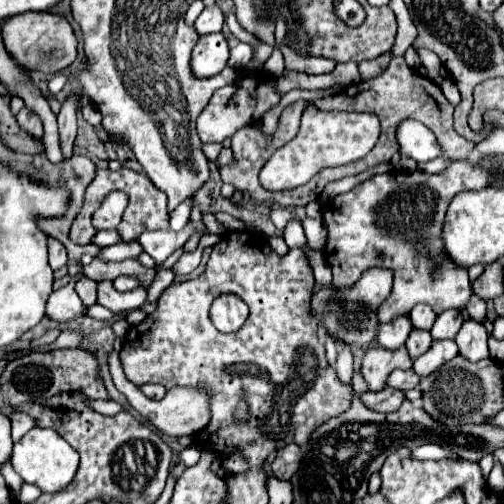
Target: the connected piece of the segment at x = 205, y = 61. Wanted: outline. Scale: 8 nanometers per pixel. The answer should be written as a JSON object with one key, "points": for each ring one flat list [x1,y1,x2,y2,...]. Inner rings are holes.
{"points":[[222,33,204,35,198,39,194,51,192,51,192,73,198,79,208,79,212,75,218,75,228,61,228,43,222,37]]}

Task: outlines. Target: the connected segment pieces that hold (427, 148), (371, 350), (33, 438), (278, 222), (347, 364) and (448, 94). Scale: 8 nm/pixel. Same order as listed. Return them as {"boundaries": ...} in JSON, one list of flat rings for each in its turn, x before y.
{"boundaries":[[[404,119,396,129,396,139,400,145,400,155,406,155,418,163,426,163,442,155,434,133,416,119]],[[368,347,362,361,362,377,368,383,370,391,382,391,394,369,408,371,412,359,404,347,398,351,386,351,384,347]],[[30,429,18,443,14,443,12,467,26,483,40,487,42,493,58,493,74,481,74,475,78,471,78,451,56,431]],[[272,209,270,211,270,219,272,219,272,223,276,225,276,229,280,229,282,231,282,227,286,225,286,219,292,219,294,215,288,211,288,209]],[[340,343,340,355,338,355,338,361,336,361,336,373,338,373,338,379,342,379,344,385,350,385,352,383,352,353,350,349]],[[444,80,440,85,440,88,444,96,453,106,456,106,460,102,461,95,458,91,457,86,452,80]]]}

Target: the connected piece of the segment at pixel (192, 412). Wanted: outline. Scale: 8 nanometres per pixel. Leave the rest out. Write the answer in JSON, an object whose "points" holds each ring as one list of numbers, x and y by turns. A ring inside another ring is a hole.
{"points":[[112,351,110,357,108,357,108,363,110,363,110,373,112,373,112,381,116,385,116,389,120,393,126,395,128,403,146,419,150,421,160,433,164,435,170,435,170,437,182,437,182,435,192,435,196,431,200,431,208,419,210,419,210,409,208,409,208,395,204,389,188,389,188,387,176,387,176,389,170,389,164,399,160,401,152,401,152,399,146,399,138,387,134,383,130,383,118,363,118,353]]}

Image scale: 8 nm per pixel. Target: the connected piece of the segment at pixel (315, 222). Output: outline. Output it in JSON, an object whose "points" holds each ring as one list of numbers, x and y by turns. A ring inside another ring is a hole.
{"points":[[306,217,302,223,304,223,304,229,306,229,306,237,308,237,310,247,314,247,314,249,324,249,326,235,328,235,324,221,322,221,320,217,318,217,318,219]]}

